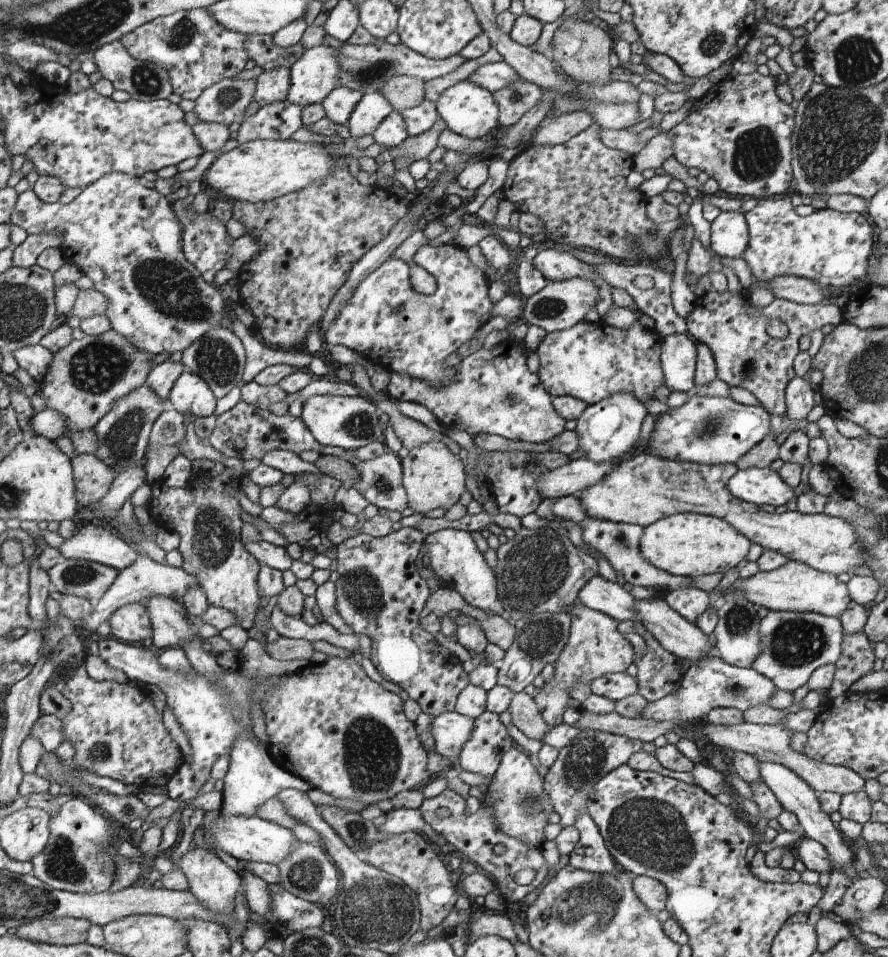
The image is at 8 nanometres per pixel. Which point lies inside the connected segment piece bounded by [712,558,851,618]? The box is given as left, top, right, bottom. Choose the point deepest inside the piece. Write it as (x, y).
(795, 586)

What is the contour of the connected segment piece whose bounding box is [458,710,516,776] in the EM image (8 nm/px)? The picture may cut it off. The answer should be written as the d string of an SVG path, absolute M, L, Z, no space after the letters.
M485 710L473 720L470 740L458 756L459 766L474 774L492 776L499 767L500 759L516 744L496 712Z

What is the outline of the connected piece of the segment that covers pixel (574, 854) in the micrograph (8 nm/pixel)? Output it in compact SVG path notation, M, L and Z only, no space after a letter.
M586 812L575 820L579 839L569 854L569 863L576 868L593 873L612 873L620 869L610 854L600 829Z

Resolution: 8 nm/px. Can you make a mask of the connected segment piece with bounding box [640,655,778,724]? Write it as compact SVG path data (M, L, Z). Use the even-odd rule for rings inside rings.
M706 655L698 662L687 666L678 690L655 701L649 701L640 717L652 720L679 719L686 723L705 720L705 716L718 707L732 707L744 712L757 704L769 705L770 697L776 688L772 679L760 674L754 668L735 667L724 662L720 657Z

